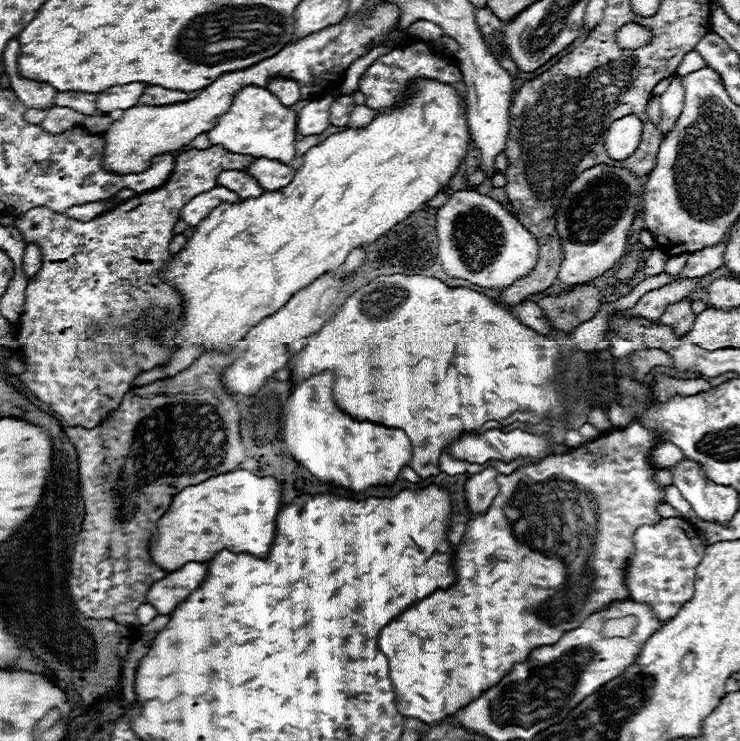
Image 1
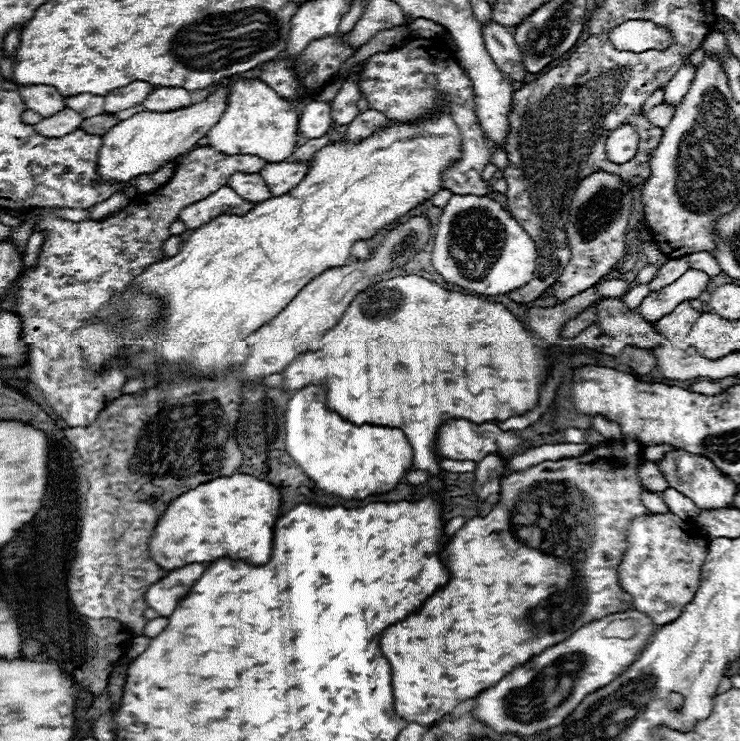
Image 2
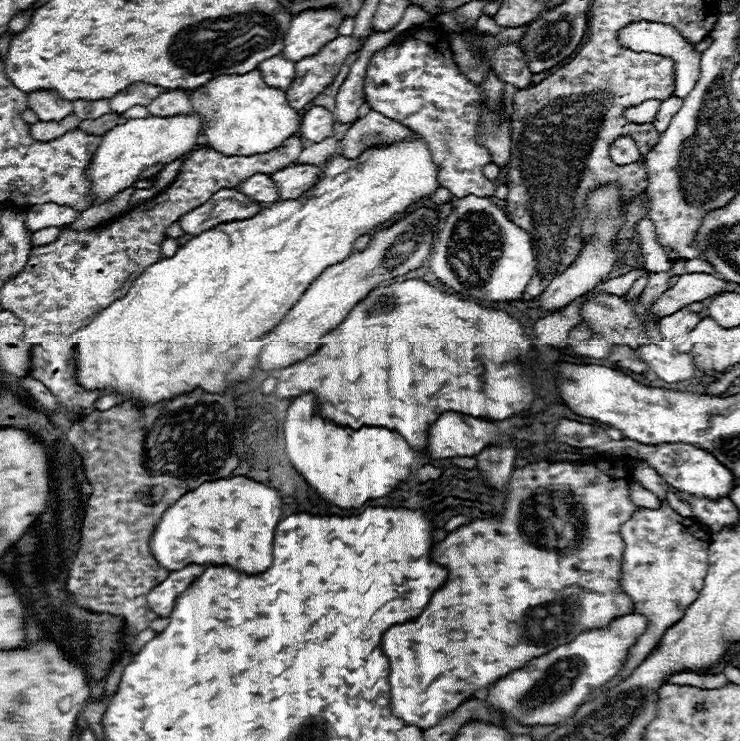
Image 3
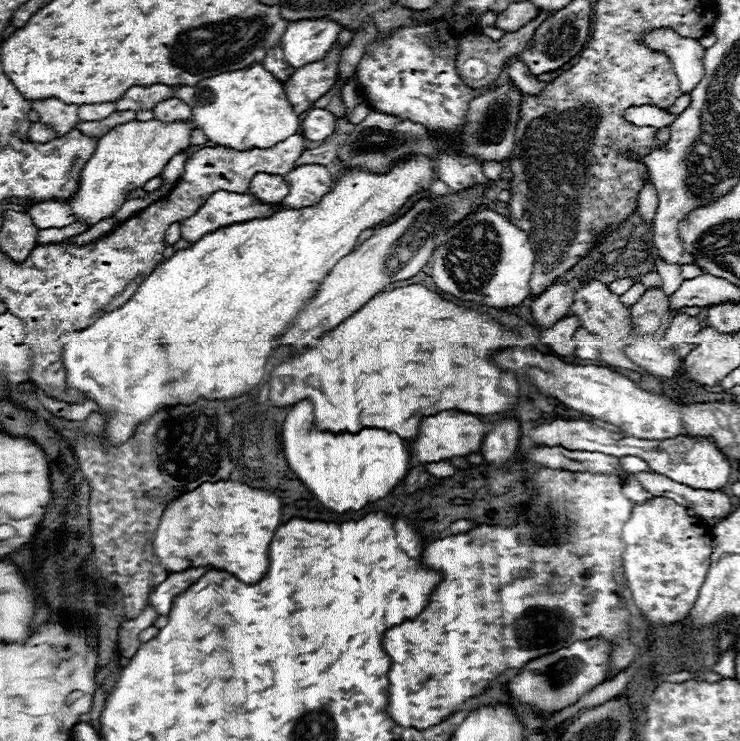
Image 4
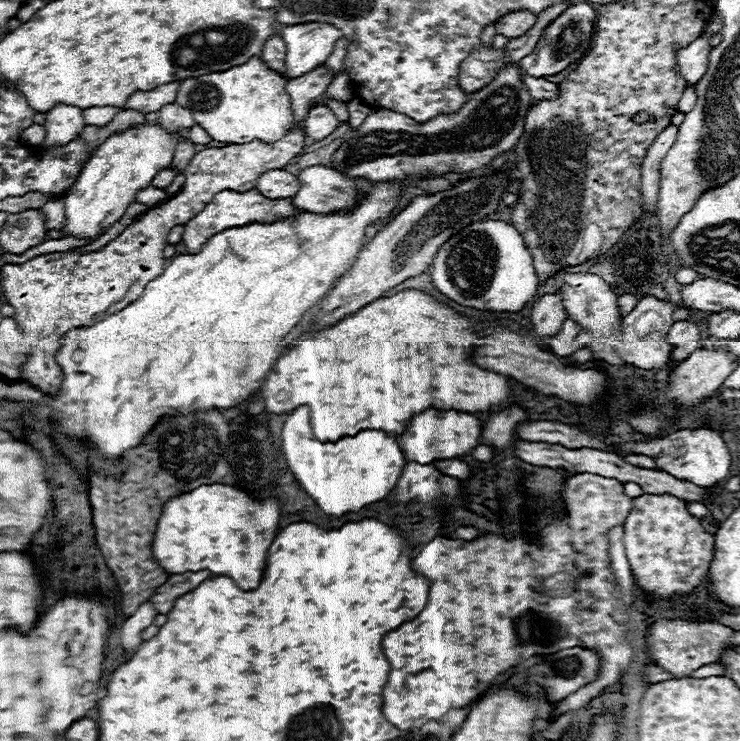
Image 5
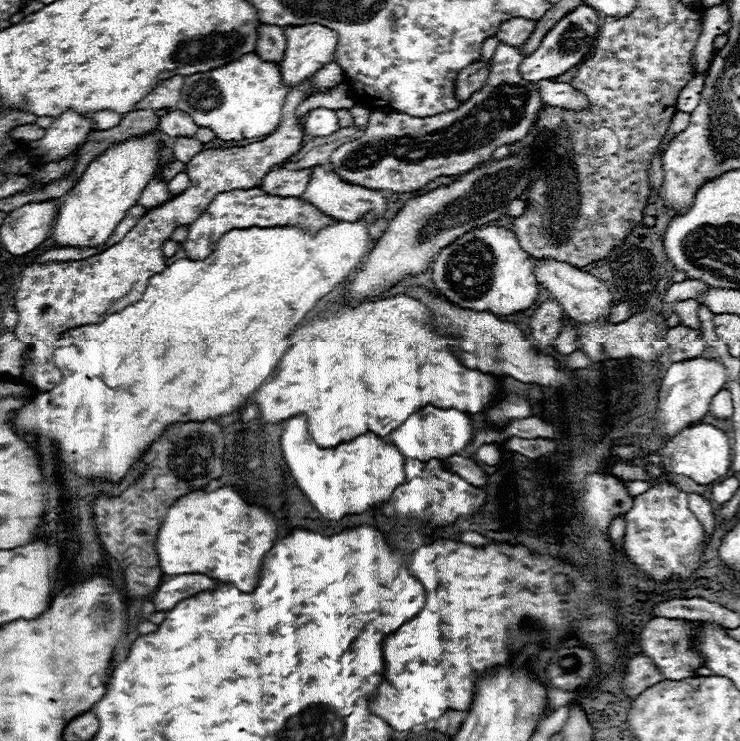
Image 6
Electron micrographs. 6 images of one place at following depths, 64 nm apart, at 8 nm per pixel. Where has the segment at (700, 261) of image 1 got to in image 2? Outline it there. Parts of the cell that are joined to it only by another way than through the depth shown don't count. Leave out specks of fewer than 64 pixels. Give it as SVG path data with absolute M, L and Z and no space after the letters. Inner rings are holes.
M700 252L700 254L692 254L688 256L688 264L692 270L702 270L710 276L718 276L720 274L720 266L716 262L716 258L708 252Z

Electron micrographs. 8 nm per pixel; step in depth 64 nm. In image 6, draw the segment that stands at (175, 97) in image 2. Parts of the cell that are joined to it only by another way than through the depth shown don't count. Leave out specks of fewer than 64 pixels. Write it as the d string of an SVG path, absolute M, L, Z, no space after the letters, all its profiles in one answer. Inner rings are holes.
M172 110L170 114L162 116L162 122L160 122L160 130L172 138L180 138L180 136L188 136L188 138L194 138L198 126L194 124L194 120L190 118L190 114L182 114L182 112L176 112Z

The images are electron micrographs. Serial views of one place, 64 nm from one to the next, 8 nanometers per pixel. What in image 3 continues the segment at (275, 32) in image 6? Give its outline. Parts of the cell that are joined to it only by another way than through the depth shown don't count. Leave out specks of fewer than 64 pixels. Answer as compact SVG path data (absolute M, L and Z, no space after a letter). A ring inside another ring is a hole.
M278 56L268 58L266 62L260 62L258 68L264 74L264 80L270 86L278 86L280 90L286 90L286 86L290 86L292 78L294 78L294 62Z

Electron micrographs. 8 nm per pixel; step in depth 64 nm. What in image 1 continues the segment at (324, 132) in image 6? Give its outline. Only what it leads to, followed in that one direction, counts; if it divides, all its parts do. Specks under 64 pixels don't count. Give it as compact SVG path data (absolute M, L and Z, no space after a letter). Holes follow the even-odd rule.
M332 96L320 98L320 100L312 100L308 102L302 112L298 114L298 134L302 136L314 136L314 134L322 134L328 126L330 126L330 104L334 102Z

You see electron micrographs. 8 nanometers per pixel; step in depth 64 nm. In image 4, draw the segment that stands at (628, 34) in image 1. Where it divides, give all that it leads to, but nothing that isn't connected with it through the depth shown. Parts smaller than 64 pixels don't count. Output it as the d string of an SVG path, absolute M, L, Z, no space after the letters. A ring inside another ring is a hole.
M654 30L644 40L652 50L662 50L664 54L668 54L678 74L682 94L692 92L704 74L706 48L702 48L698 40L676 36L672 30Z

